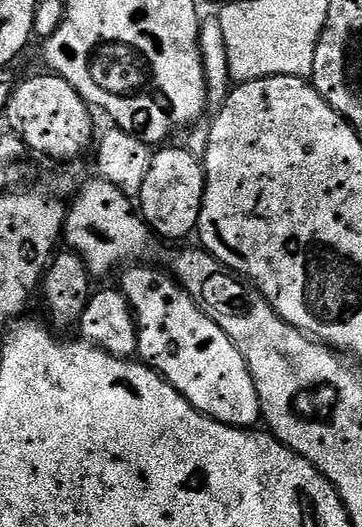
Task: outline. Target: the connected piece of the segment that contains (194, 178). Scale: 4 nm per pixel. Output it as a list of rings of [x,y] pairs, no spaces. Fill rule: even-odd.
[[[162,146],[150,157],[143,185],[136,197],[136,208],[155,237],[182,240],[198,227],[202,199],[206,189],[206,169],[203,161],[189,147]]]

